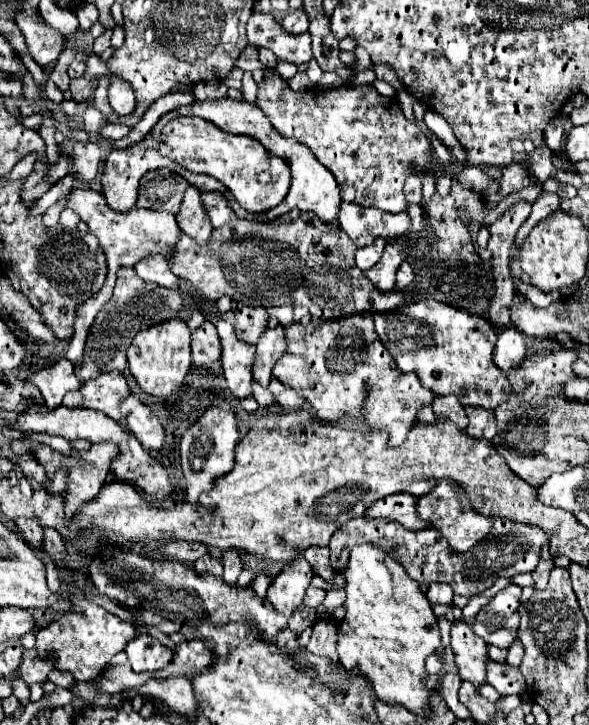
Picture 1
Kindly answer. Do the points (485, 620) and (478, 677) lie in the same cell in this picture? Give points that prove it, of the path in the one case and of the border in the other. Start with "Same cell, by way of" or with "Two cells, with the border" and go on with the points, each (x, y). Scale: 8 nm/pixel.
Two cells, with the border (472, 628), (472, 631), (476, 635), (478, 635), (478, 637), (484, 639), (484, 641), (486, 641), (486, 643), (489, 646)

